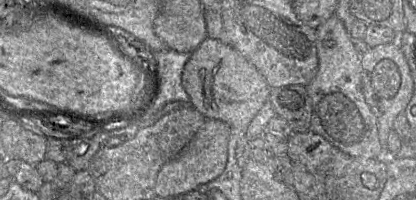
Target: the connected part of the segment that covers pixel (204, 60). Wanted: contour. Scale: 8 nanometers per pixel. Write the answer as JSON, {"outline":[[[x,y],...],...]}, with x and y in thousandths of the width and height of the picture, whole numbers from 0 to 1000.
{"outline":[[[498,185],[469,245],[438,360],[438,425],[457,485],[457,520],[495,595],[548,620],[567,685],[567,790],[579,845],[601,795],[591,655],[601,610],[647,500],[651,440],[579,265],[526,200]]]}

